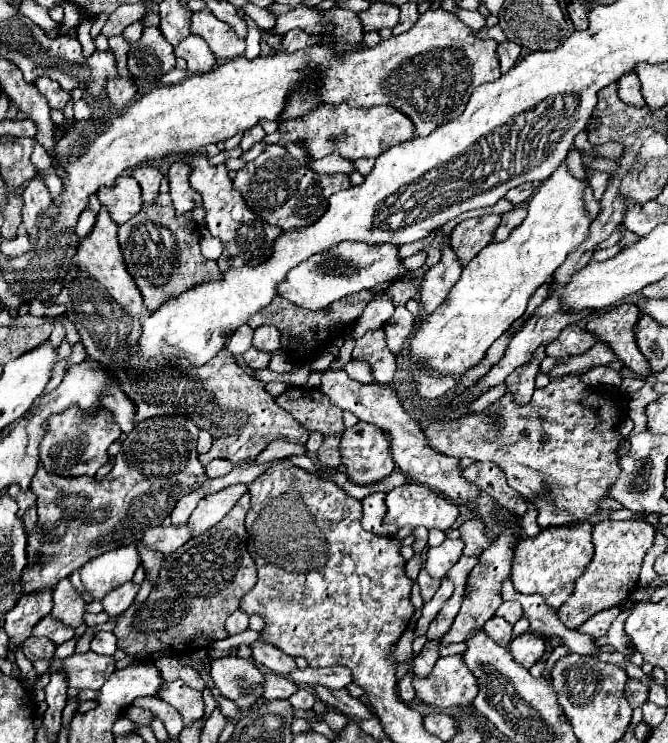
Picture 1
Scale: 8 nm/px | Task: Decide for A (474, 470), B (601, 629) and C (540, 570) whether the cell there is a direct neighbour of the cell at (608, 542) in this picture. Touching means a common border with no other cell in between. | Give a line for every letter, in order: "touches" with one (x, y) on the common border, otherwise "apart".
A: apart
B: touches (597, 613)
C: touches (581, 575)

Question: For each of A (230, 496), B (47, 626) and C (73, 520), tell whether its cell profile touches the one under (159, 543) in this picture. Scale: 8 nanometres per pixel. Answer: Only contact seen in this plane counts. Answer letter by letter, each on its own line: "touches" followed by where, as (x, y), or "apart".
A: touches (190, 528)
B: apart
C: touches (147, 529)

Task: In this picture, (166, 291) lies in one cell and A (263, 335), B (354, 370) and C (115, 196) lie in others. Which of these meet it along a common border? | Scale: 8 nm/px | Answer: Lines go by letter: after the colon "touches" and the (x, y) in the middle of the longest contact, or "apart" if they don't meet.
A: apart
B: apart
C: touches (132, 217)

